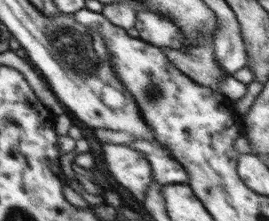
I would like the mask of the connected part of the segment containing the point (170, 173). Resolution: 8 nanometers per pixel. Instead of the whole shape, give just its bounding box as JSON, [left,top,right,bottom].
[128,140,187,184]

